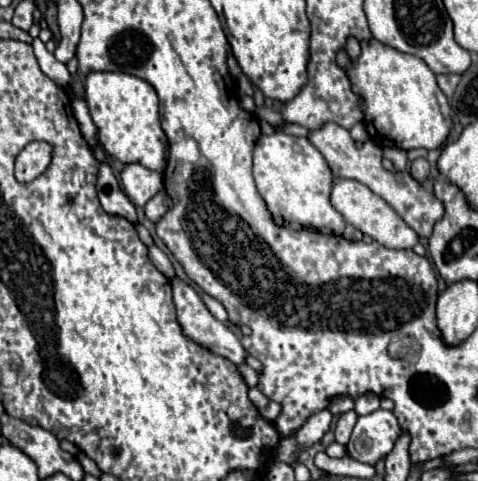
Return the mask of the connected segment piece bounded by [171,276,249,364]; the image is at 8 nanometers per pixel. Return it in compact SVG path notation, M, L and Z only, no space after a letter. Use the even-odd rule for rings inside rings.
M177 276L171 278L171 286L173 286L173 302L175 302L175 306L177 306L177 320L179 320L181 328L183 328L183 332L185 332L185 336L189 336L189 338L195 340L197 344L209 348L211 352L229 358L229 360L235 362L235 364L245 364L245 360L247 360L249 354L247 354L247 350L243 348L241 340L239 340L225 324L221 324L219 320L215 320L215 318L211 316L211 312L205 308L205 304L203 304L203 300L199 298L199 294L197 294L189 284L185 284L183 280L179 280Z

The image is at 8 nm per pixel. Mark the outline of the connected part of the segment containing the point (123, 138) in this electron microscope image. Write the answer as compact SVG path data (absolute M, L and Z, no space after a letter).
M91 72L85 80L85 94L91 118L97 126L101 146L123 164L139 162L149 170L165 170L165 132L161 128L159 98L155 88L123 72Z

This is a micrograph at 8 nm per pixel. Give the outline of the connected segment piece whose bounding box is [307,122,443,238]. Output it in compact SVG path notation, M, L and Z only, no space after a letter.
M327 122L317 130L309 130L307 138L323 154L323 158L327 160L327 164L333 170L335 176L357 180L357 182L365 184L377 196L381 196L421 238L431 236L433 224L443 216L443 204L433 196L433 192L429 188L425 188L417 180L413 180L409 176L409 172L397 172L397 170L389 172L389 170L385 170L381 166L383 156L381 156L381 148L377 144L373 144L369 140L361 148L357 148L351 134L349 134L349 130L335 124L335 122Z

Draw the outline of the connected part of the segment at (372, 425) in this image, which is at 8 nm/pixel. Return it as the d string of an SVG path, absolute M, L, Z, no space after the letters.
M379 408L367 416L359 416L347 444L347 454L359 462L375 464L391 452L401 434L403 430L393 412Z

